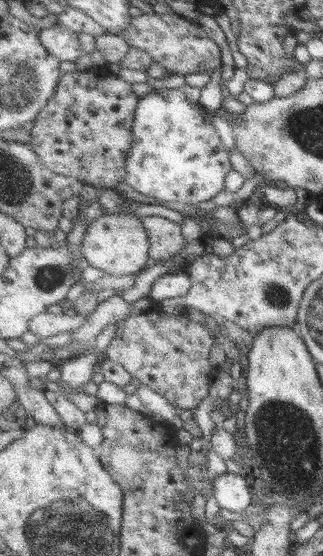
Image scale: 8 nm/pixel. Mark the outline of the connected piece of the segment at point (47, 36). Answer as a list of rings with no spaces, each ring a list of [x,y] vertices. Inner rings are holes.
[[[55,24],[44,29],[40,35],[43,44],[46,44],[46,47],[63,62],[65,60],[77,62],[83,54],[86,54],[79,33],[72,31],[65,25]]]

